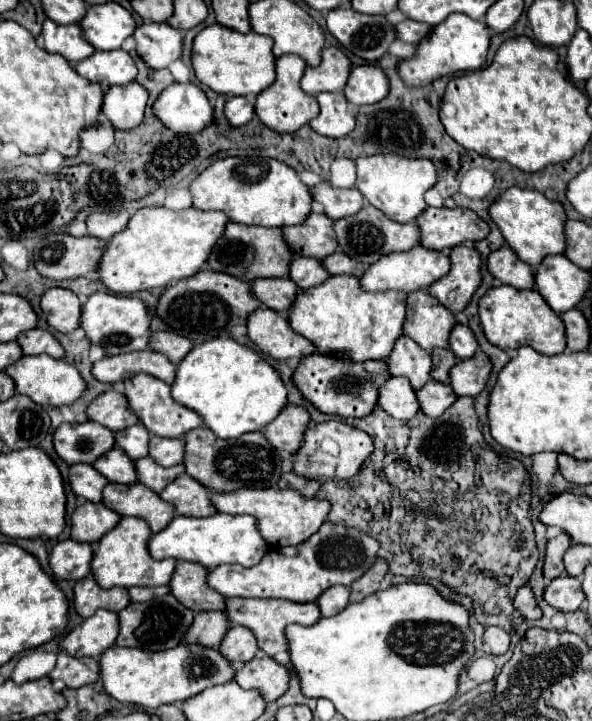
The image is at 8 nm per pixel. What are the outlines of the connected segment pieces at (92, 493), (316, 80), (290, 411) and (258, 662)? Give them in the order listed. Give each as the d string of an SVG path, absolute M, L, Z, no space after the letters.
M75 464L71 466L69 482L77 496L87 498L89 502L101 502L107 478L91 468L91 464Z
M323 48L321 64L317 68L307 68L301 78L303 92L317 96L319 92L343 90L349 78L351 62L339 48Z
M289 404L271 424L267 424L265 436L279 452L293 454L299 450L299 446L303 446L303 438L309 422L311 416L305 406Z
M265 656L265 658L253 658L247 664L243 664L237 670L235 682L241 684L241 688L261 690L263 698L267 702L273 702L287 692L289 678L291 678L289 668L277 664L271 656Z

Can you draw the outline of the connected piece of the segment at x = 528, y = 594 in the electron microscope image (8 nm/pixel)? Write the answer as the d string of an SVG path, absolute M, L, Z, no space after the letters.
M529 584L519 588L519 592L515 596L515 610L519 610L523 614L523 618L529 618L529 620L541 618L541 608L539 608Z

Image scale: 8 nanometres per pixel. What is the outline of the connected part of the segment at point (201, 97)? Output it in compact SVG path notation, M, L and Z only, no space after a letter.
M171 84L153 102L155 118L169 130L181 134L201 132L213 122L213 108L205 92L191 84Z

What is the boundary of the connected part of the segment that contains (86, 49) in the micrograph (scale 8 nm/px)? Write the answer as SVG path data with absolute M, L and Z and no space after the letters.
M53 20L43 22L43 40L45 40L45 50L51 54L61 54L67 58L71 64L77 64L91 56L95 50L83 40L81 28L77 24L71 26L61 26L55 24Z

